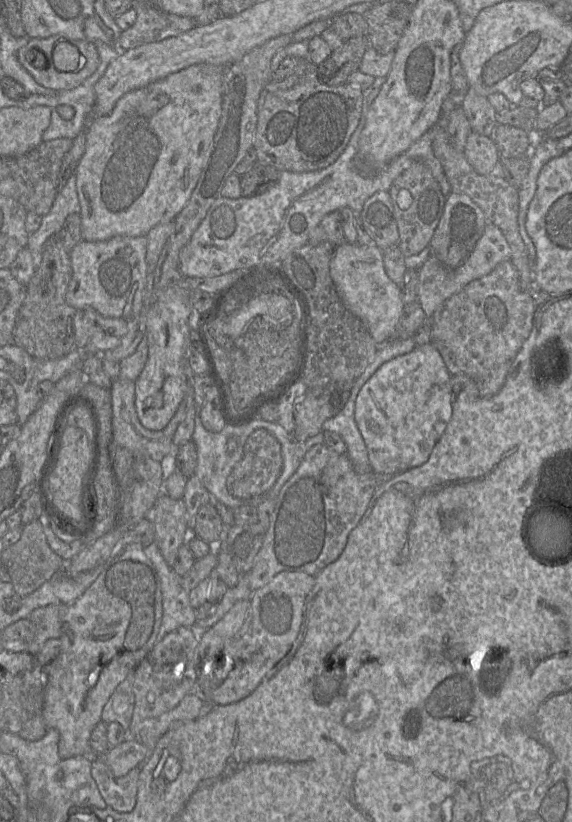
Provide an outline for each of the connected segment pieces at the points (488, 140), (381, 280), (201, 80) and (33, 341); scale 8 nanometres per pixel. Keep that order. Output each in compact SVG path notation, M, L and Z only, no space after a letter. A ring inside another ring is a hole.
M471 131L466 140L464 154L478 174L488 175L499 170L500 154L492 137Z
M346 241L335 247L330 275L344 306L361 320L374 341L379 345L392 339L404 304L400 287L385 271L382 249L375 243L359 245Z
M207 63L191 65L126 93L110 114L90 119L85 150L74 170L83 240L95 242L115 236L146 236L154 226L175 219L188 202L207 161L221 117L226 67Z
M58 232L43 247L42 262L26 286L26 297L18 311L13 331L12 342L34 358L59 359L75 348L73 318L77 309L65 300L71 276L70 252L65 249Z

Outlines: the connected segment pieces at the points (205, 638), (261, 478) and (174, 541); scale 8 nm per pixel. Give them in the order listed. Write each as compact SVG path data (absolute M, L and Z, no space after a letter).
M250 600L236 602L232 608L215 625L199 634L198 656L199 665L203 658L216 657L221 661L221 651L224 645L240 630L248 612Z
M257 429L247 438L242 459L227 478L226 488L233 497L248 500L266 493L276 482L282 470L281 447L277 439L265 429Z
M162 493L156 500L152 507L152 513L149 517L144 519L150 519L154 526L154 542L158 546L163 558L169 566L173 566L178 549L180 546L186 543L189 537L189 528L186 524L186 508L183 499L172 499L166 493Z

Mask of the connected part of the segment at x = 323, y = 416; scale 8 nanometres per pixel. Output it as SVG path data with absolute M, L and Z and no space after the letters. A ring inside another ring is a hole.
M337 381L308 389L294 405L294 438L304 442L321 432L324 421L335 416L344 407L353 382Z

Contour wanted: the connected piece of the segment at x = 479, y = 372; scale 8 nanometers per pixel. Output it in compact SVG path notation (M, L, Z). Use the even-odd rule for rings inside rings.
M510 260L502 261L489 274L468 283L434 311L428 320L431 328L430 342L440 353L451 375L465 374L476 382L479 397L493 396L503 387L516 356L531 333L538 305L550 296L533 281L530 287L522 288L514 265Z

